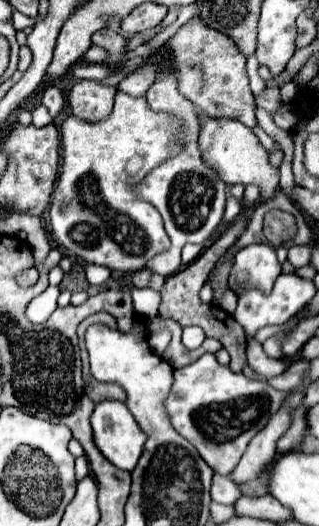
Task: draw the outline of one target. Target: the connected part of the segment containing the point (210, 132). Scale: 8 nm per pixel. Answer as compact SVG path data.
M202 117L202 129L200 129L200 151L202 159L208 167L212 167L228 185L258 185L262 201L268 201L274 197L278 189L280 171L278 167L270 165L270 153L262 147L258 137L244 127L238 121L232 119L212 119Z

